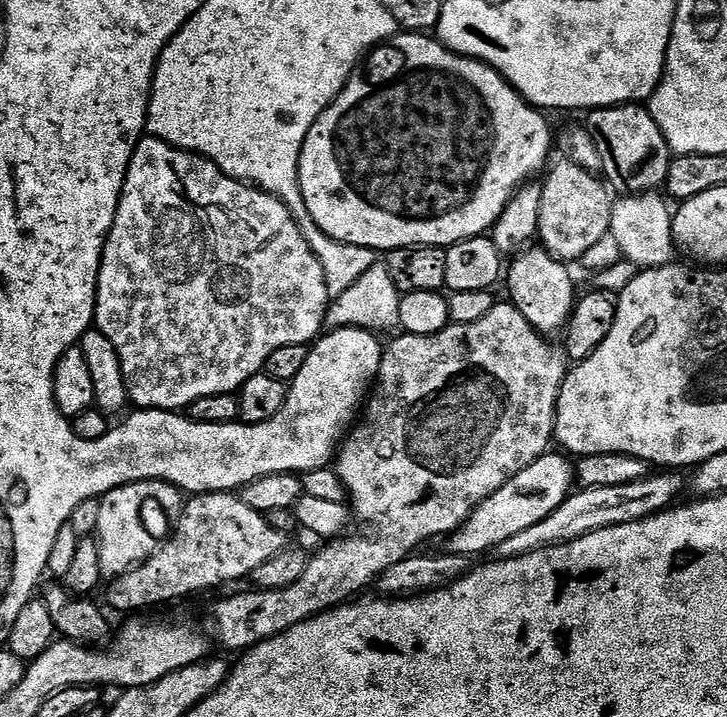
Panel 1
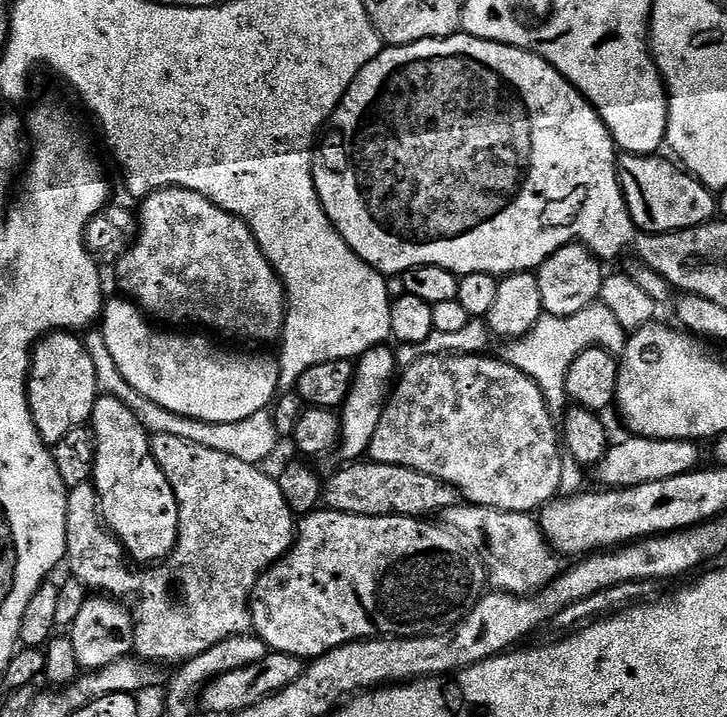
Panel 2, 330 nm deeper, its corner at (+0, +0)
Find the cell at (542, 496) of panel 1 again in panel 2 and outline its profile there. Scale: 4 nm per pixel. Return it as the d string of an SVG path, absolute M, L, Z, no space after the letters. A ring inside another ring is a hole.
M635 434L627 437L621 444L613 443L608 452L602 458L602 462L595 465L594 472L601 480L603 487L608 490L617 488L633 488L634 486L646 486L650 482L666 482L666 478L678 478L678 474L697 471L701 467L701 445L694 440L651 440L645 436Z

